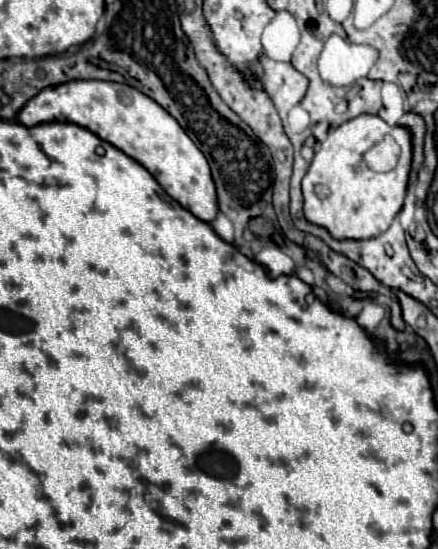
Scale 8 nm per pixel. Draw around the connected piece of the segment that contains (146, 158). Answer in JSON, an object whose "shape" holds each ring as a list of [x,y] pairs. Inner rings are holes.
{"shape":[[[68,81],[46,87],[18,111],[16,119],[26,127],[48,121],[76,123],[144,165],[174,201],[202,221],[210,221],[218,213],[216,189],[206,157],[166,109],[130,85],[114,81]]]}

